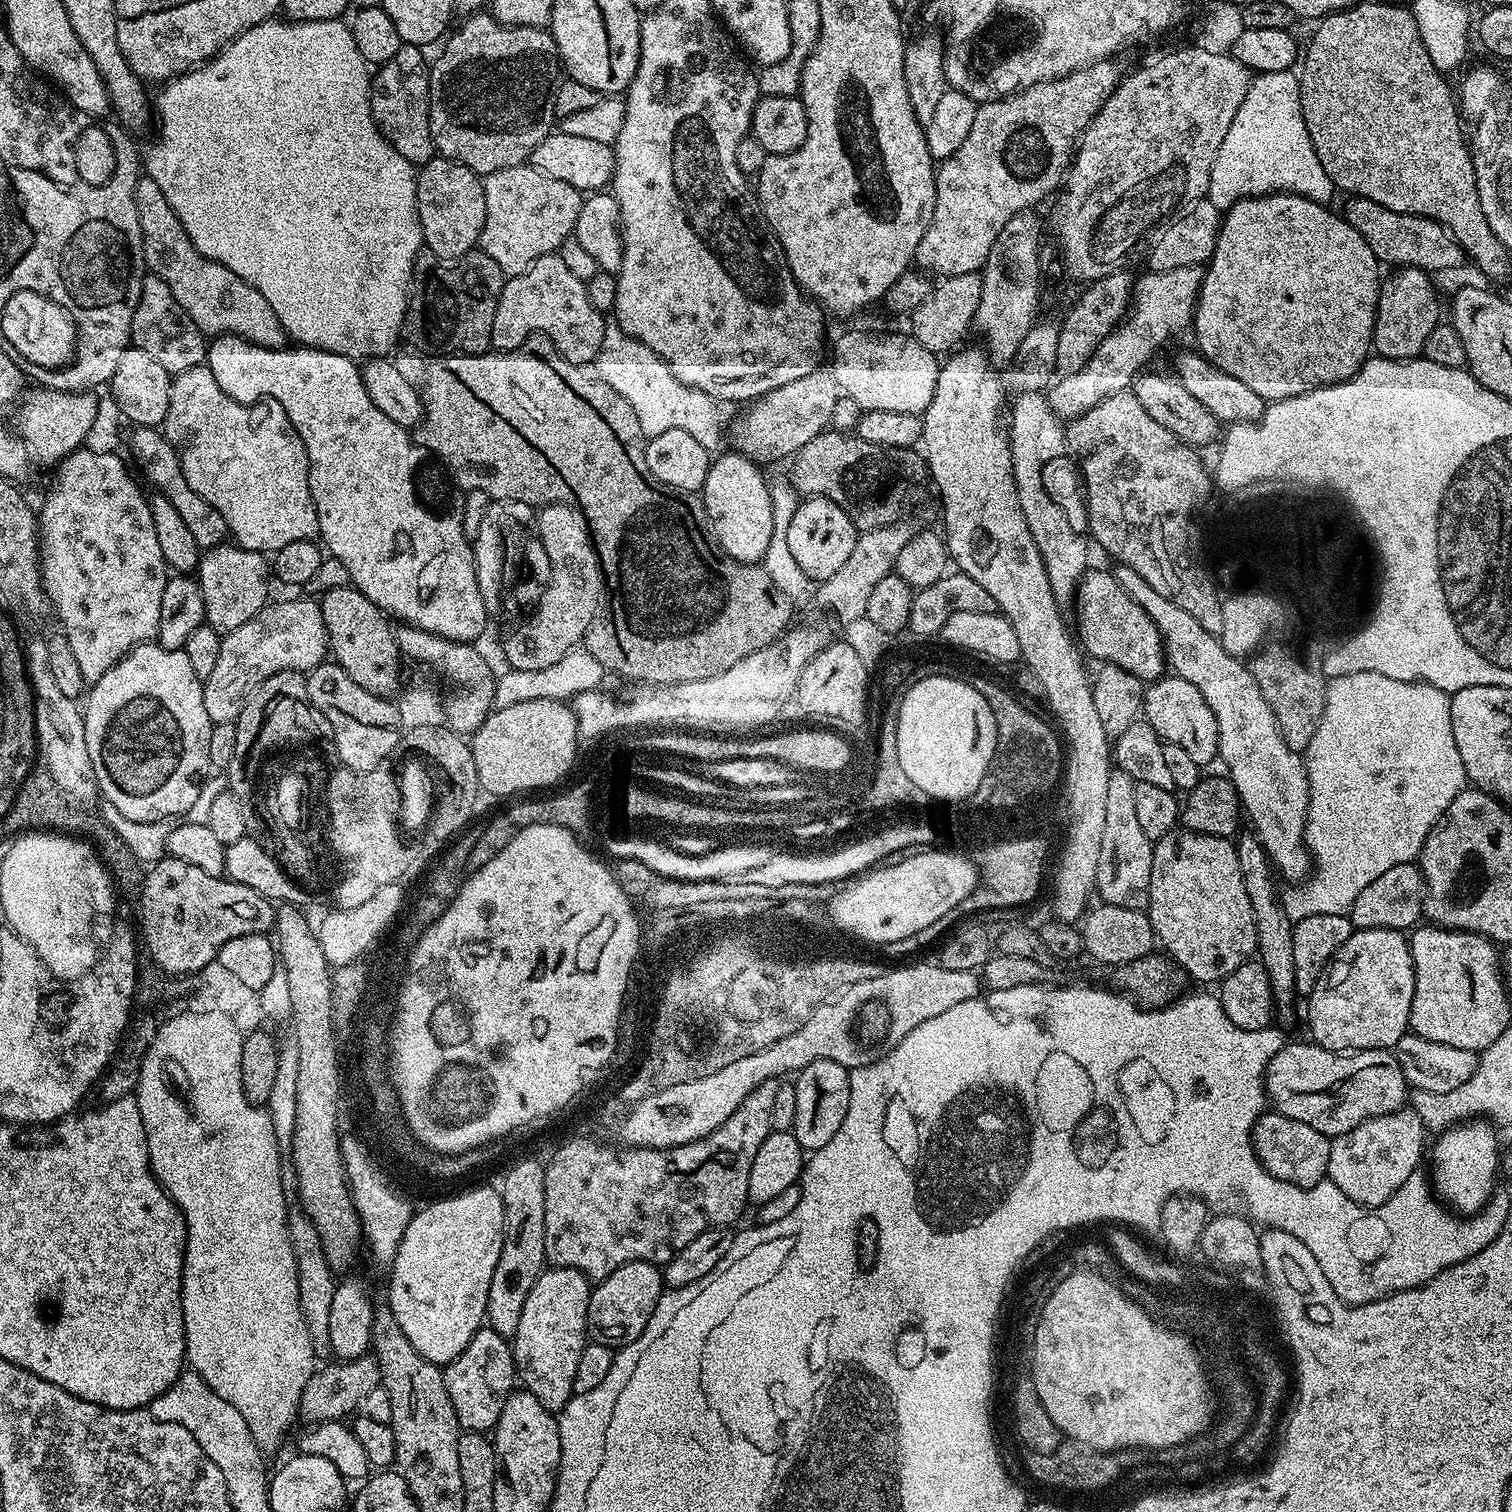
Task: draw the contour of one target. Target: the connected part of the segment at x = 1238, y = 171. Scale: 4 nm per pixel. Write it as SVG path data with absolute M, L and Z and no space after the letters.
M1292 70L1253 75L1246 98L1228 123L1226 138L1222 138L1222 146L1212 163L1208 196L1218 206L1231 206L1237 200L1250 196L1267 196L1278 192L1324 198L1320 196L1326 195L1328 188L1330 189L1330 181L1324 175L1320 160L1316 157L1314 138L1308 132L1308 120L1300 107L1299 75Z

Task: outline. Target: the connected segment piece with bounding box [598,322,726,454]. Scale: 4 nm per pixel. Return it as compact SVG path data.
M610 322L604 327L598 367L610 386L630 401L646 438L666 434L666 430L686 430L686 434L702 442L710 454L721 451L720 443L725 442L726 432L724 436L724 428L720 425L721 405L716 397L694 386L686 386L686 382L678 382L663 358L642 342L629 338L618 323Z

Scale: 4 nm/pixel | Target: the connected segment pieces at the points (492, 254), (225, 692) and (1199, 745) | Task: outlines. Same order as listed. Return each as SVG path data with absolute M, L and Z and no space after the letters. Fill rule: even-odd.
M531 166L491 172L489 176L483 177L483 182L486 190L486 222L478 248L490 258L494 258L494 262L498 262L505 277L522 274L534 262L538 262L538 258L553 255L562 246L562 242L575 233L582 194L574 186L570 186L570 182L550 178L550 174Z
M315 599L265 604L261 612L250 618L250 622L242 622L238 630L221 639L214 671L210 678L202 681L206 714L213 724L234 722L242 714L246 702L274 674L307 674L325 663L329 652L326 622L322 622L322 610Z
M1165 674L1159 680L1151 681L1144 689L1142 716L1163 743L1182 746L1196 764L1207 766L1212 759L1217 759L1220 750L1218 722L1214 710L1206 706L1206 698L1202 698L1198 686L1190 686L1190 682L1175 674Z

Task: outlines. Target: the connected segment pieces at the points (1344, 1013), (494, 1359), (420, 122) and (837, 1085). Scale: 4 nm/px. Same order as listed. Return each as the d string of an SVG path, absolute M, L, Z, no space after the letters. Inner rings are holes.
M1356 928L1346 942L1332 955L1324 972L1318 978L1318 982L1307 993L1308 1000L1308 1028L1312 1031L1311 1039L1315 1043L1321 1044L1326 1050L1331 1052L1351 1052L1362 1048L1386 1048L1395 1049L1396 1043L1409 1031L1410 1006L1414 1000L1414 966L1412 965L1412 945L1409 937L1399 928Z
M482 1326L474 1334L466 1350L462 1350L458 1358L446 1365L443 1374L446 1394L450 1394L450 1402L454 1402L454 1414L458 1414L461 1429L491 1433L502 1414L502 1406L506 1406L506 1398L518 1384L511 1343L493 1328Z
M401 43L398 54L390 58L390 62L379 65L370 80L370 95L372 97L372 117L380 127L380 131L406 158L406 162L422 165L430 162L437 155L436 147L428 125L428 74L429 61L419 47L414 44Z
M822 1058L810 1062L805 1068L795 1073L794 1083L798 1094L798 1114L794 1114L792 1133L804 1147L805 1153L817 1152L834 1134L838 1134L838 1126L842 1126L842 1118L846 1118L846 1110L850 1106L849 1069L830 1058Z

